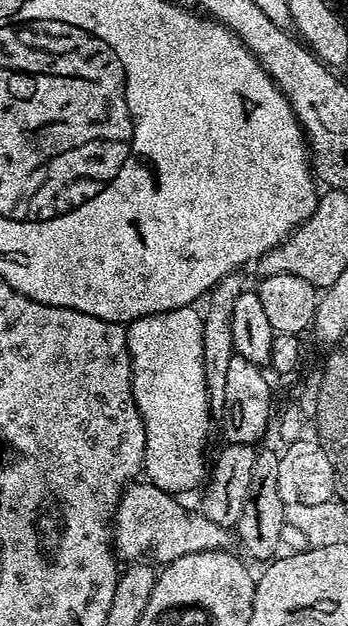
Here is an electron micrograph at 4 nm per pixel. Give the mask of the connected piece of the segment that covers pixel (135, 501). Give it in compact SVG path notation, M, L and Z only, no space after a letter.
M146 479L136 480L128 484L119 498L119 505L113 514L113 549L124 562L135 563L146 553L156 553L170 563L176 557L184 557L202 549L232 548L233 537L228 529L205 519L202 512L191 514L182 505L178 496L169 494L163 489L152 485Z

